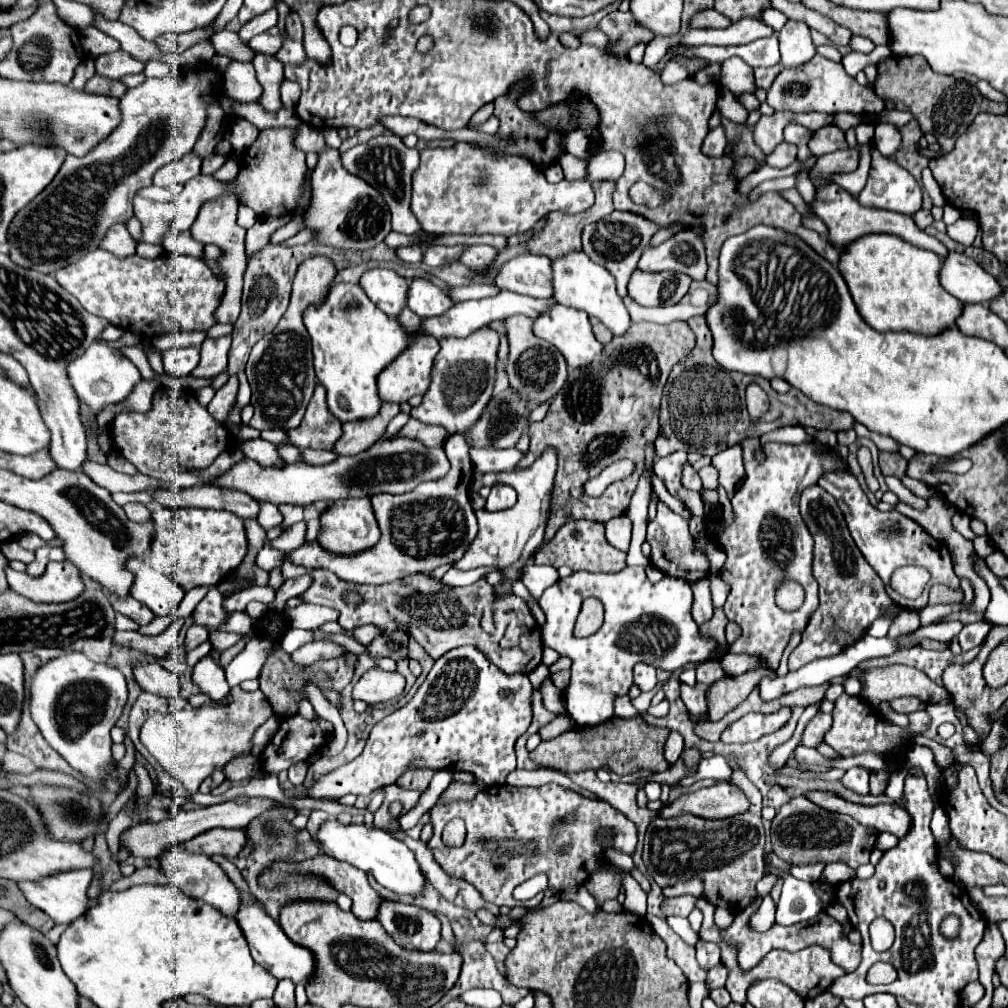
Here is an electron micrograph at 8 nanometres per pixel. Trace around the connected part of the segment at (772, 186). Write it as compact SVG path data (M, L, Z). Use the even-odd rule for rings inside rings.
M790 176L790 178L776 178L776 180L766 180L766 182L762 182L760 186L756 186L752 192L750 192L750 198L748 200L758 200L760 198L760 194L766 194L766 192L770 192L770 190L776 190L776 192L780 192L780 190L788 190L788 188L796 188L796 176Z

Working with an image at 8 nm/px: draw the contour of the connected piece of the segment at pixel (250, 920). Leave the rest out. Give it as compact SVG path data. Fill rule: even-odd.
M240 892L240 910L236 912L234 920L238 922L248 948L252 952L252 958L264 968L268 970L272 976L276 978L290 978L294 984L304 984L308 982L312 970L314 970L314 958L310 950L304 950L300 946L296 946L280 928L278 922L274 922L258 904L256 900L248 894L248 892Z

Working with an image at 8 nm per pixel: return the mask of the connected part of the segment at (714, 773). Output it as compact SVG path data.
M715 755L708 759L701 759L698 772L694 776L682 778L679 783L682 786L691 786L697 781L706 778L728 780L731 778L731 775L732 769L726 764L723 756Z

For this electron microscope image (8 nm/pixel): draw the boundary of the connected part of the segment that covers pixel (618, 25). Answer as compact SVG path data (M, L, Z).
M610 12L600 20L598 28L610 36L610 48L616 54L628 54L634 44L654 38L654 32L646 26L640 26L630 12Z

